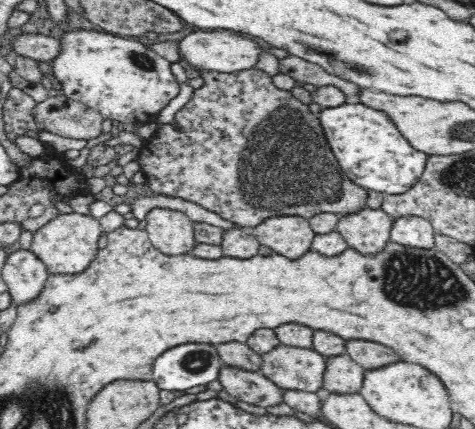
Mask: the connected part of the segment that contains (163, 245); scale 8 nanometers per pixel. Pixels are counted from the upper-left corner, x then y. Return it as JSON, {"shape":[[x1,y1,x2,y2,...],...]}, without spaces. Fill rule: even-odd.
{"shape":[[155,208,146,215,143,222,152,246,162,254,188,254,197,244,193,222,183,212]]}

